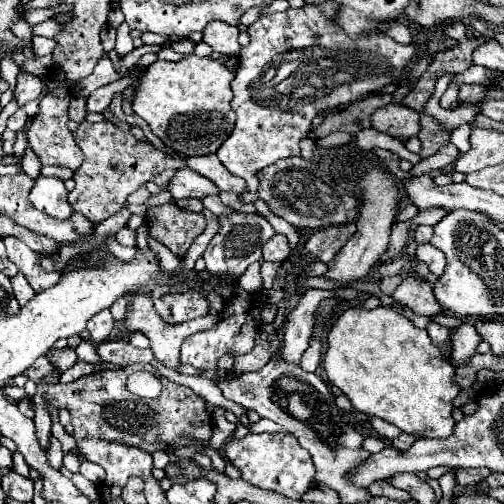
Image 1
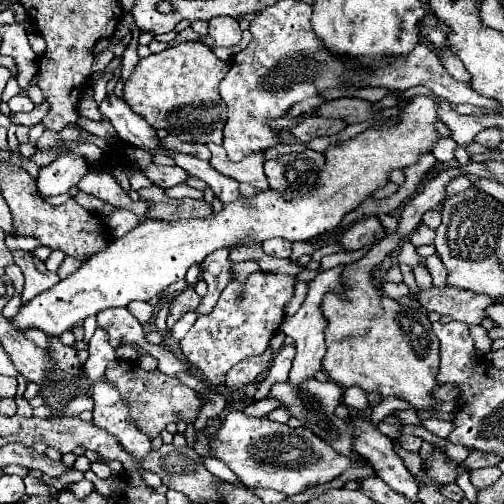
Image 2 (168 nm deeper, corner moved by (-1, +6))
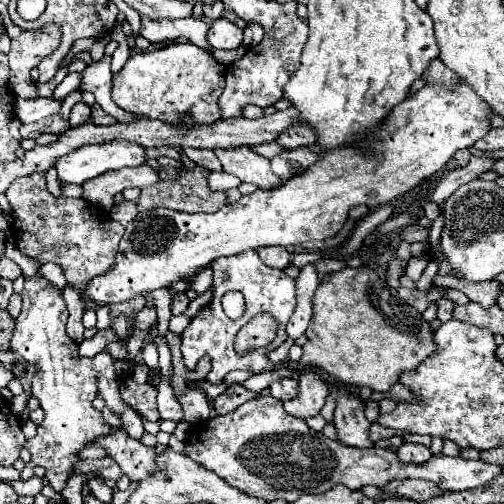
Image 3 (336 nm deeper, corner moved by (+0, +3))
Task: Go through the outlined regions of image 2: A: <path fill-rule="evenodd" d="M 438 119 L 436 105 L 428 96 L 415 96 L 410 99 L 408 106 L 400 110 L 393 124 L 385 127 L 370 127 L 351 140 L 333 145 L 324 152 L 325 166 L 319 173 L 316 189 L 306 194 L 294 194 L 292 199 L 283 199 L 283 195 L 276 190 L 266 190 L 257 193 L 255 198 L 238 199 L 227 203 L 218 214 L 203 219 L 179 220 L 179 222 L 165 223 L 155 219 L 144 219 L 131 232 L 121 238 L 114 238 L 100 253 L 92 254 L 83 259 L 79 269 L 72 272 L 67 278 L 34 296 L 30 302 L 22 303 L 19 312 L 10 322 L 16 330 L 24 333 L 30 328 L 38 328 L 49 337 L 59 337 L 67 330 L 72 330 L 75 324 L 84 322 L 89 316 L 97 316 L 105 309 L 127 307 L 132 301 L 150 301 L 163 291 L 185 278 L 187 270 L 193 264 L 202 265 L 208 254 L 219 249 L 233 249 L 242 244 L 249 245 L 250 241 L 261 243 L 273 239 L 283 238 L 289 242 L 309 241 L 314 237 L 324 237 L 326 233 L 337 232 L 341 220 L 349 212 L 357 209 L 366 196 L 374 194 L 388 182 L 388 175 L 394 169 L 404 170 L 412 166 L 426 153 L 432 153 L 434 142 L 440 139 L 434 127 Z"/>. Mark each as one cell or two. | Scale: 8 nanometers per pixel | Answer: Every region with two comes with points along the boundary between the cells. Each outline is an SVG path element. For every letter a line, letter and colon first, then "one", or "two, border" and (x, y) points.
A: one

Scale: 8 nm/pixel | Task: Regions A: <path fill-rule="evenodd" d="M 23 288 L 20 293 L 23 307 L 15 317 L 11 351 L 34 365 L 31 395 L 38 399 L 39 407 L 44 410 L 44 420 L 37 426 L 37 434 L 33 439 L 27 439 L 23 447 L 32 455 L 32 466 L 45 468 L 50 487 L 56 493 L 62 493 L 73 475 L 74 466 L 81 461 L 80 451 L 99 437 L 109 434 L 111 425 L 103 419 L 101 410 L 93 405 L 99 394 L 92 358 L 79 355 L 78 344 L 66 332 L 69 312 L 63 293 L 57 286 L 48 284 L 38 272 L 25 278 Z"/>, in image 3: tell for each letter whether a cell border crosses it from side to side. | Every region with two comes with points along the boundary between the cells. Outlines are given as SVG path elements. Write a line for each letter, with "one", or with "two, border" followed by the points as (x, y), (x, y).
A: one

